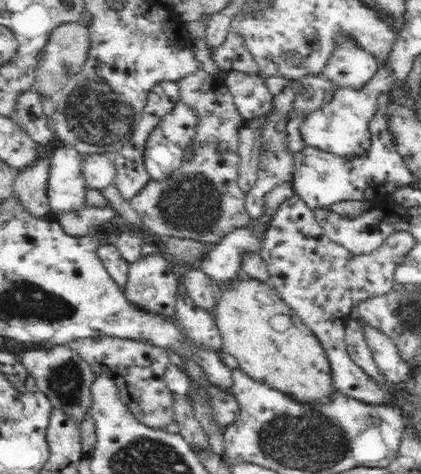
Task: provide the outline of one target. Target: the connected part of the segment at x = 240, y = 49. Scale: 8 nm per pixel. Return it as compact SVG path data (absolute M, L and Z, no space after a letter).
M231 31L224 43L214 49L214 62L223 74L238 71L250 74L260 74L254 54L246 48L246 40L240 32Z

